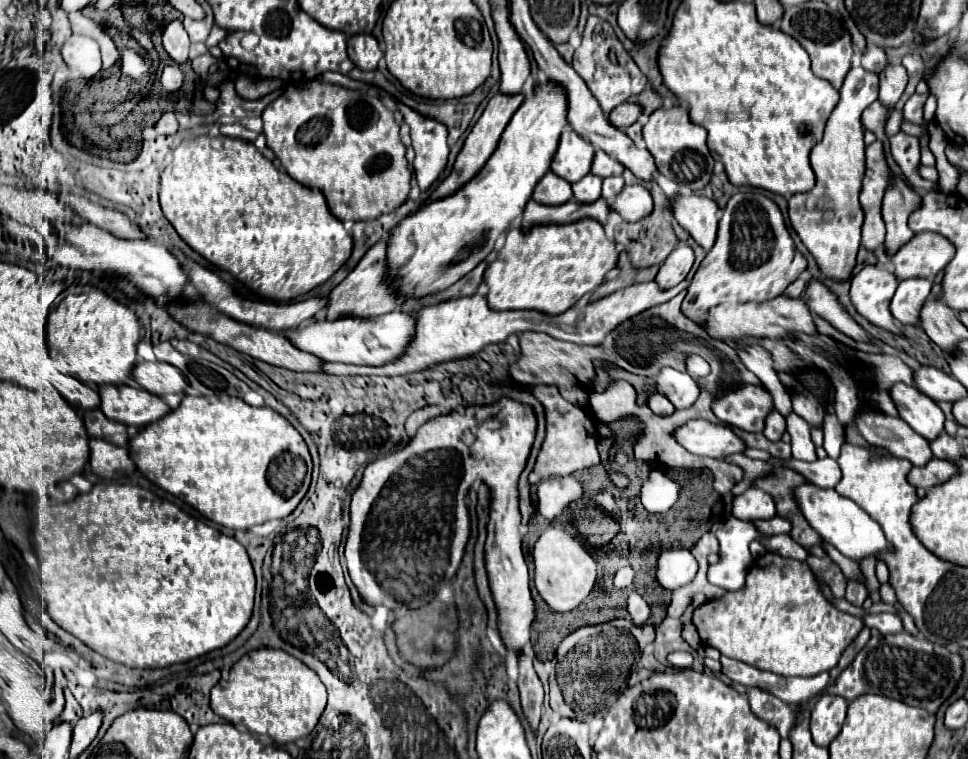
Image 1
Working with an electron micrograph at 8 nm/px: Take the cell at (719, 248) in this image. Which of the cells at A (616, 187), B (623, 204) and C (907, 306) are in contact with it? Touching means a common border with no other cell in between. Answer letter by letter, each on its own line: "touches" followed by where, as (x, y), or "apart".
A: apart
B: apart
C: apart

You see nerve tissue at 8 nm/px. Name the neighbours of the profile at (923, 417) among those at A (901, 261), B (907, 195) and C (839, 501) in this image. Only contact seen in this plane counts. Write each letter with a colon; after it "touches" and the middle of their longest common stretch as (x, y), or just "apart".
A: apart
B: apart
C: apart

